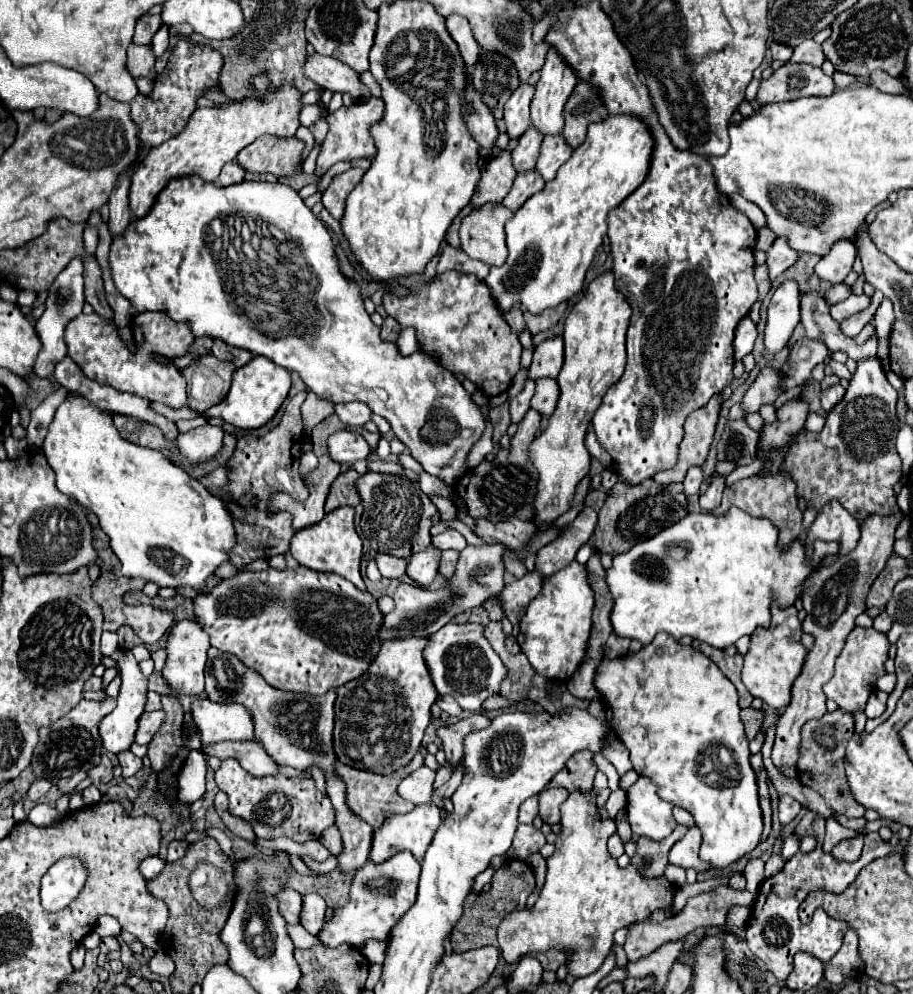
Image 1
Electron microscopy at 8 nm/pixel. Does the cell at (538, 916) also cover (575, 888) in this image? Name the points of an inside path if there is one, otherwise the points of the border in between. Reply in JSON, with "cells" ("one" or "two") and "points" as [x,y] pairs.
{"cells":"one","points":[[542,915]]}

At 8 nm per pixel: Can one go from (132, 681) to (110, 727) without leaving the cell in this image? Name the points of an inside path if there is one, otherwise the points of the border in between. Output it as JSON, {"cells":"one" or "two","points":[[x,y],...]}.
{"cells":"one","points":[[113,720]]}

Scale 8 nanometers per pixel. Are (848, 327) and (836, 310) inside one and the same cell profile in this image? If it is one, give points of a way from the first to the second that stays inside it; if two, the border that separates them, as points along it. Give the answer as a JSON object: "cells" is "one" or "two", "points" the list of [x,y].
{"cells":"two","points":[[840,324],[841,321],[866,309],[870,303],[870,296]]}

